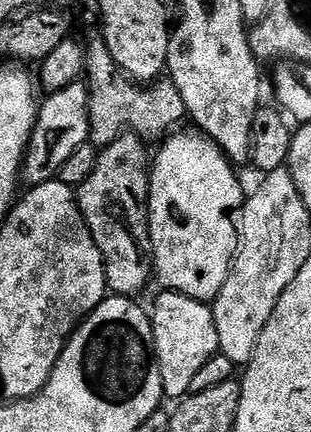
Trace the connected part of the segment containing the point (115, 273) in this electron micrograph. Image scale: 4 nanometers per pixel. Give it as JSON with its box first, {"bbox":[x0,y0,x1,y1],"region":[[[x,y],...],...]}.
{"bbox":[77,133,152,296],"region":[[[124,133],[112,144],[108,144],[98,155],[92,176],[77,187],[78,207],[100,248],[100,256],[106,273],[106,285],[114,296],[138,296],[152,282],[152,251],[150,249],[150,171],[152,158],[146,155],[147,143],[138,135]]]}

